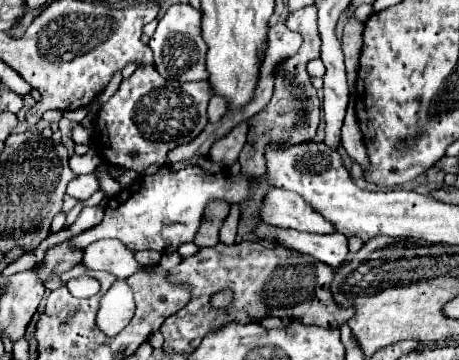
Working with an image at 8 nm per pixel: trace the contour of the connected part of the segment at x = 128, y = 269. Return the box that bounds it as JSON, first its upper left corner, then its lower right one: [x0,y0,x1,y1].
[81,239,141,279]

